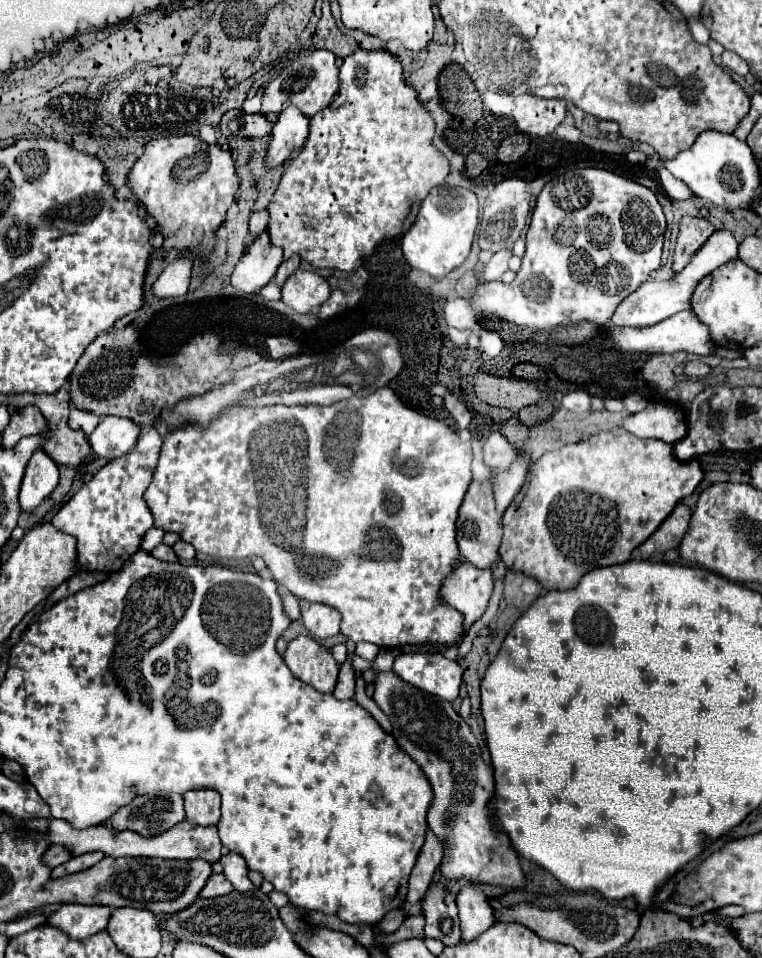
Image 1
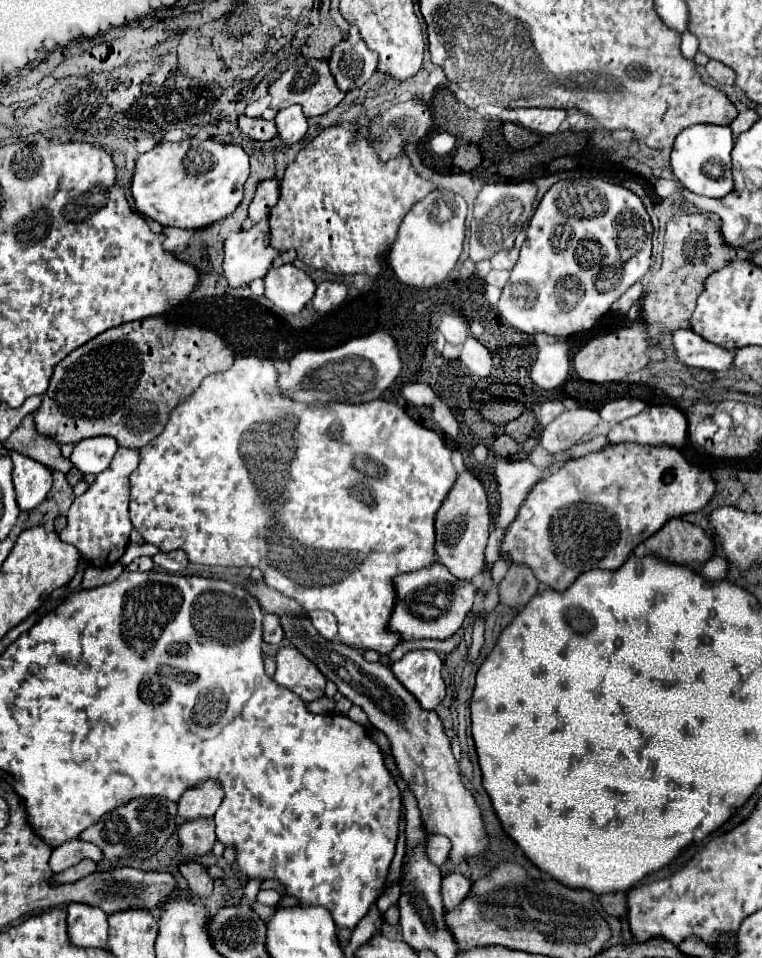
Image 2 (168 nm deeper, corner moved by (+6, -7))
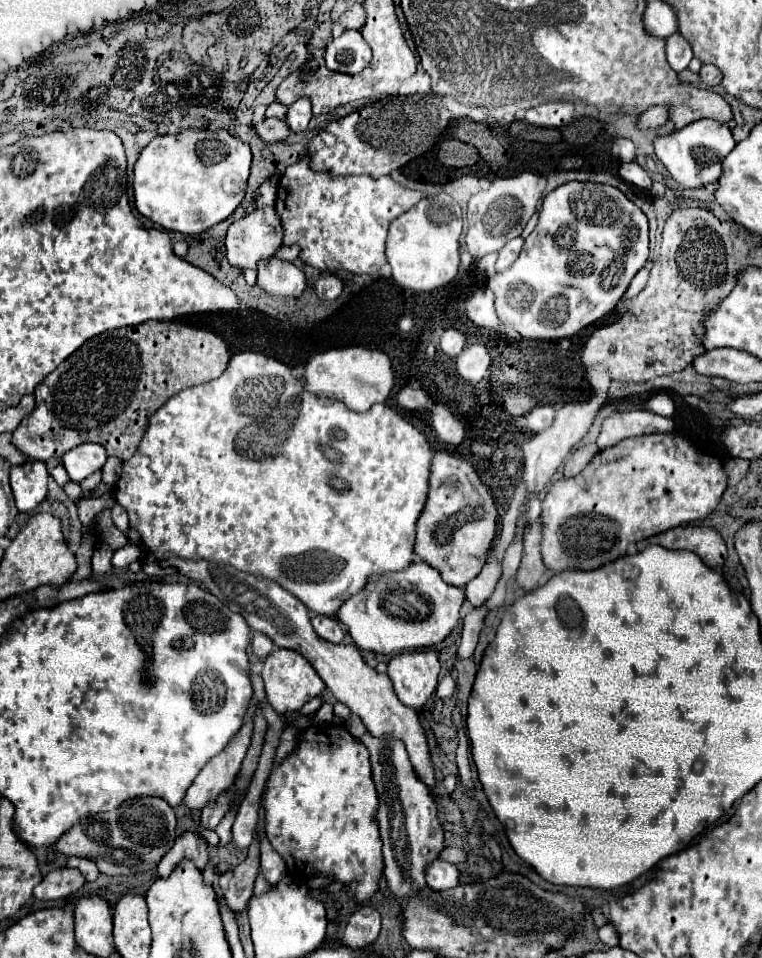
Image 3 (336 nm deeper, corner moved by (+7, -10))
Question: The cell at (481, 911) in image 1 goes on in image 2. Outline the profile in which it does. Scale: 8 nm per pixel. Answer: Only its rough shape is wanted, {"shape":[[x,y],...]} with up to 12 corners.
{"shape":[[462,872],[442,876],[442,900],[446,908],[458,906],[470,890]]}

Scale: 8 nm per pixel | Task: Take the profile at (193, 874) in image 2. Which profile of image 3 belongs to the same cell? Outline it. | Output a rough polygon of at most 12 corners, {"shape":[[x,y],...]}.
{"shape":[[183,833],[161,859],[157,873],[169,877],[183,859],[203,871],[209,847],[195,833]]}

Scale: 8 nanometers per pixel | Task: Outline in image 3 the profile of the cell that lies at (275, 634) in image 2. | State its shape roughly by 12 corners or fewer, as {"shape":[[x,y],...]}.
{"shape":[[253,633],[255,655],[267,657],[275,649],[265,633]]}

